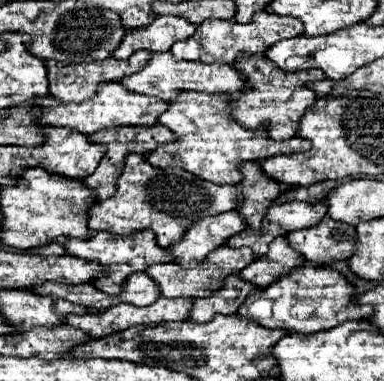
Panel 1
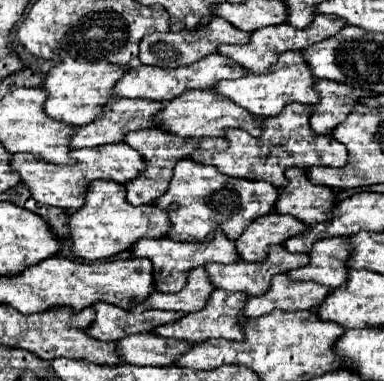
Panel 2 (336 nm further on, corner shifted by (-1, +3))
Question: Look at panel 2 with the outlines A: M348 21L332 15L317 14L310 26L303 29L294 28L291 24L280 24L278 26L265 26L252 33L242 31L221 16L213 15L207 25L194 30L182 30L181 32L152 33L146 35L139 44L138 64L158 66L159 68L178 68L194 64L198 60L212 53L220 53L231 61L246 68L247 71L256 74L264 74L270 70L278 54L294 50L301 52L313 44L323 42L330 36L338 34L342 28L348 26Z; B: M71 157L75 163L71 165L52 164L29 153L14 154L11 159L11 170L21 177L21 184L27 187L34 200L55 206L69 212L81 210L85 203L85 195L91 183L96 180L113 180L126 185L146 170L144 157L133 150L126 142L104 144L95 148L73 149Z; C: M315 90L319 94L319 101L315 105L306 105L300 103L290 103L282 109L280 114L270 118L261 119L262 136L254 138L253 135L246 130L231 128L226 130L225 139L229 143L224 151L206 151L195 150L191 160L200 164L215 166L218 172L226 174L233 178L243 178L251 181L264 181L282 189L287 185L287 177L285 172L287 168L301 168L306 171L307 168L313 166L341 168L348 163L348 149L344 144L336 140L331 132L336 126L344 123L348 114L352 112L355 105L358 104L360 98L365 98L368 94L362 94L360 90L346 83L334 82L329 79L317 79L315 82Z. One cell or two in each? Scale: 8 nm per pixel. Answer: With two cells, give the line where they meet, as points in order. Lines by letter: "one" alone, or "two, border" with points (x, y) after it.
A: two, border (251, 33), (246, 43), (223, 43), (216, 50), (217, 52)
B: one
C: two, border (313, 105), (309, 118), (310, 128), (315, 133), (330, 135)

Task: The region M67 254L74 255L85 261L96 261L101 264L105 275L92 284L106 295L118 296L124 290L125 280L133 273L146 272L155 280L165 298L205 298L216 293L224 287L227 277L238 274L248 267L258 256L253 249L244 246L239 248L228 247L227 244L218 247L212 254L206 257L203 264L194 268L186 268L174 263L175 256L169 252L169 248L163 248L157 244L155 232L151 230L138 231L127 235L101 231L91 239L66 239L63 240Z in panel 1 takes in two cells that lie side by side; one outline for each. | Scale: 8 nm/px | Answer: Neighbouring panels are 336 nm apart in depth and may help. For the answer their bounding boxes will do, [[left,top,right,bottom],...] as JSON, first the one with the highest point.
[[63,230,175,296],[146,244,257,298]]

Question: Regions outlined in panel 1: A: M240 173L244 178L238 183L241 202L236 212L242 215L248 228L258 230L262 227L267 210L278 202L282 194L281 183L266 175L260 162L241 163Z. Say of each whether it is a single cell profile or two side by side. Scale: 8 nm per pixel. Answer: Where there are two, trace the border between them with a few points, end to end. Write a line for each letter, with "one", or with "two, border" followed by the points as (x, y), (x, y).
A: one

